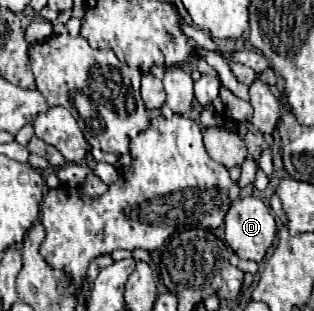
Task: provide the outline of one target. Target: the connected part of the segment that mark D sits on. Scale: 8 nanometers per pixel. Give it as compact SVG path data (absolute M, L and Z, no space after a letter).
M259 197L237 199L225 215L225 241L241 259L261 263L275 231L275 217Z

